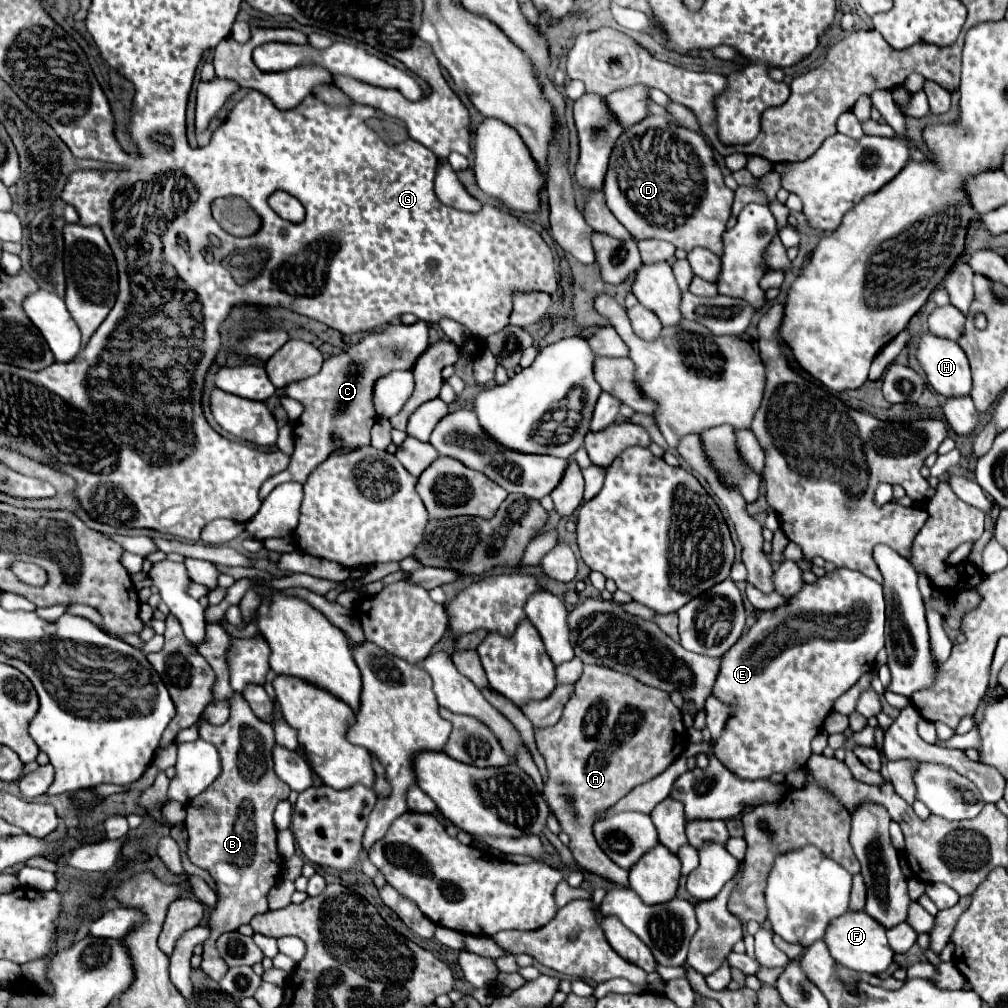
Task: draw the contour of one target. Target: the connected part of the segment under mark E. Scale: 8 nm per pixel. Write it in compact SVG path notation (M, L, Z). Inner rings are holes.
M836 569L820 577L818 583L804 585L788 605L762 611L748 635L724 653L712 691L720 701L734 707L714 751L720 763L736 773L736 777L750 781L806 767L812 755L810 741L822 731L824 717L832 711L834 701L864 673L874 669L876 653L884 647L884 623L886 603L882 585L852 569Z

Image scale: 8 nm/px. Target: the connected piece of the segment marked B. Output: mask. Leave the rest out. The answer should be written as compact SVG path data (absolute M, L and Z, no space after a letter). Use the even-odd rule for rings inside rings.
M210 623L204 635L204 645L200 645L198 653L214 669L214 701L228 701L230 717L224 725L212 725L204 717L198 721L200 737L212 743L220 753L222 771L216 781L200 793L200 797L194 797L194 801L188 803L184 821L188 831L188 859L200 869L206 869L218 885L218 905L208 921L208 925L212 925L212 935L204 943L202 955L202 971L216 981L220 981L228 969L214 947L220 933L236 931L240 925L250 923L254 915L268 911L266 895L282 875L282 857L276 851L276 827L272 823L272 813L276 803L290 795L288 785L276 777L272 767L272 727L254 717L242 693L230 691L228 667L224 661L228 645L230 637L224 627L220 623Z

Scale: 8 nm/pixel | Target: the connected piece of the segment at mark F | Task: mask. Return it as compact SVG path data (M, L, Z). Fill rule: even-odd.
M848 911L848 913L832 919L828 925L828 931L824 935L824 941L830 949L830 955L840 965L844 965L852 971L858 971L858 973L878 975L878 973L884 973L894 961L884 927L878 921L872 921L872 917L868 917L868 913L864 913L864 911Z

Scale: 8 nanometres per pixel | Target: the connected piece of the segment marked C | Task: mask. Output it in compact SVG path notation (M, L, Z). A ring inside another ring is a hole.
M418 321L414 325L390 325L386 331L370 333L348 351L326 359L314 379L308 377L286 385L284 395L298 399L304 405L304 413L294 427L296 449L292 453L288 469L270 477L262 485L260 499L264 499L280 483L304 483L312 469L334 451L334 445L330 443L332 433L342 437L342 447L362 447L370 443L370 429L376 421L376 413L372 407L372 383L394 369L412 369L420 353L426 351L428 329L430 325L426 321Z

